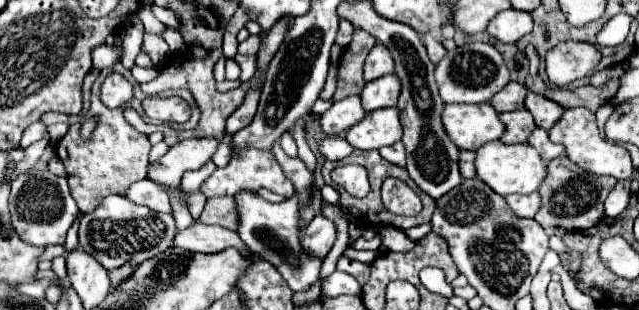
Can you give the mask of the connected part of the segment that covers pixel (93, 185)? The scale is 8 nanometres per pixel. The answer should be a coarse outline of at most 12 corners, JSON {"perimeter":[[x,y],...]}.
{"perimeter":[[91,87],[89,139],[79,123],[55,145],[73,199],[91,213],[145,179],[151,143]]}

